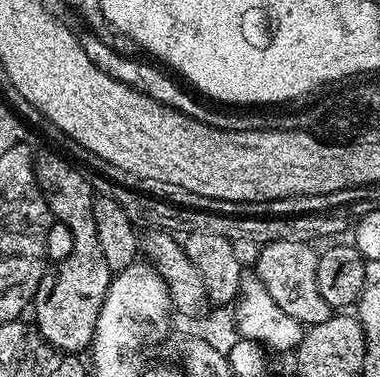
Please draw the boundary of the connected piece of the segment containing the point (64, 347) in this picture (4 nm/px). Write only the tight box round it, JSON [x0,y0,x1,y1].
[33,153,113,354]

